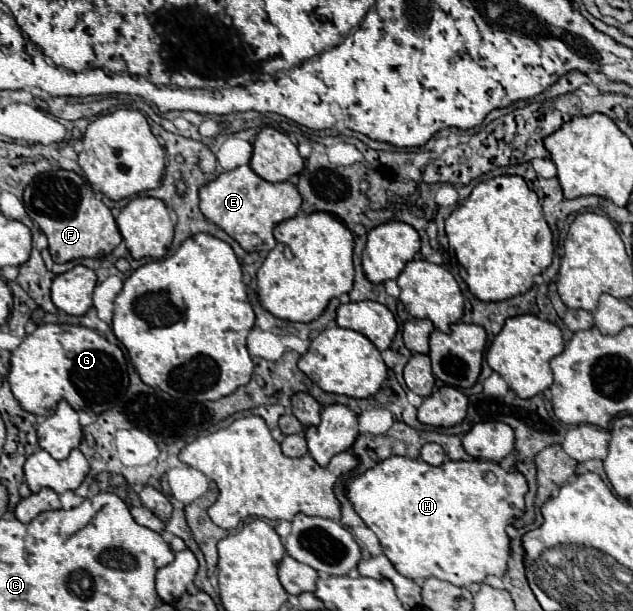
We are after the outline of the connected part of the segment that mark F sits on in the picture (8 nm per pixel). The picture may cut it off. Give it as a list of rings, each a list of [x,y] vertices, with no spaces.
[[[55,170],[37,176],[23,194],[27,216],[39,224],[49,240],[49,252],[63,264],[77,258],[103,258],[121,242],[121,232],[111,210],[95,198],[91,184],[75,172]]]

